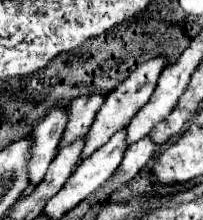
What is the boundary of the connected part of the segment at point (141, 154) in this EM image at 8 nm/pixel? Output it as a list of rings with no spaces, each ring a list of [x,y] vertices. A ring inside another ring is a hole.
[[[144,137],[140,141],[136,141],[134,145],[128,147],[122,165],[118,167],[118,171],[112,177],[114,185],[126,185],[128,181],[132,181],[142,167],[146,167],[146,163],[150,161],[150,157],[162,149],[162,145],[156,145],[150,137]]]

